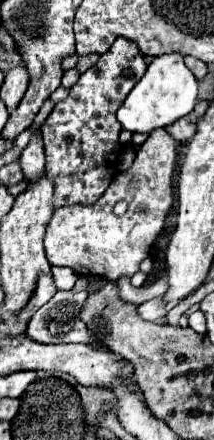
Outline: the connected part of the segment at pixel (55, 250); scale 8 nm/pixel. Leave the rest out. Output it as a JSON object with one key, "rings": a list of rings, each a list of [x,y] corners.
{"rings":[[[153,130],[139,146],[133,166],[117,174],[107,192],[93,206],[63,206],[53,212],[45,234],[45,254],[53,266],[69,266],[79,276],[105,276],[119,280],[133,276],[159,236],[165,216],[173,206],[171,178],[177,144],[163,130]]]}

